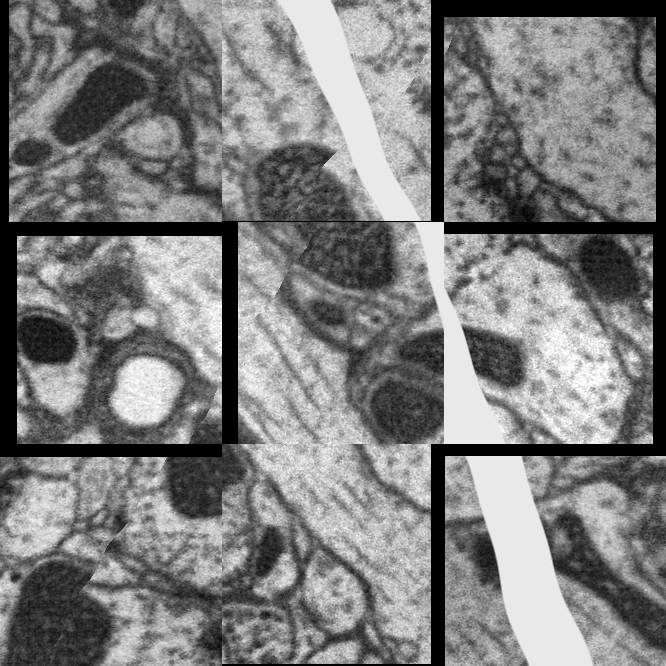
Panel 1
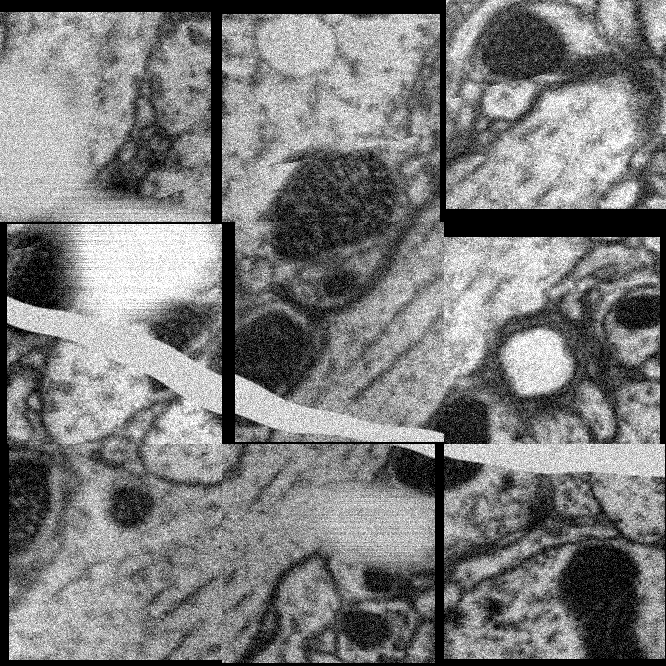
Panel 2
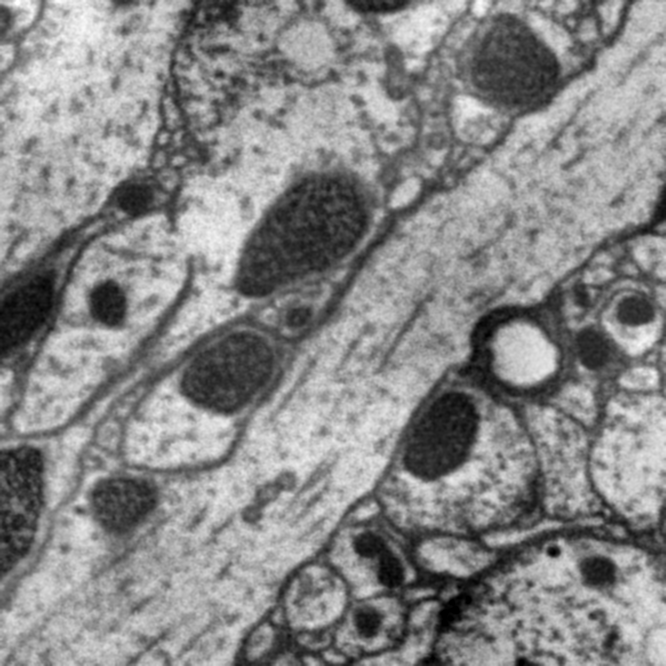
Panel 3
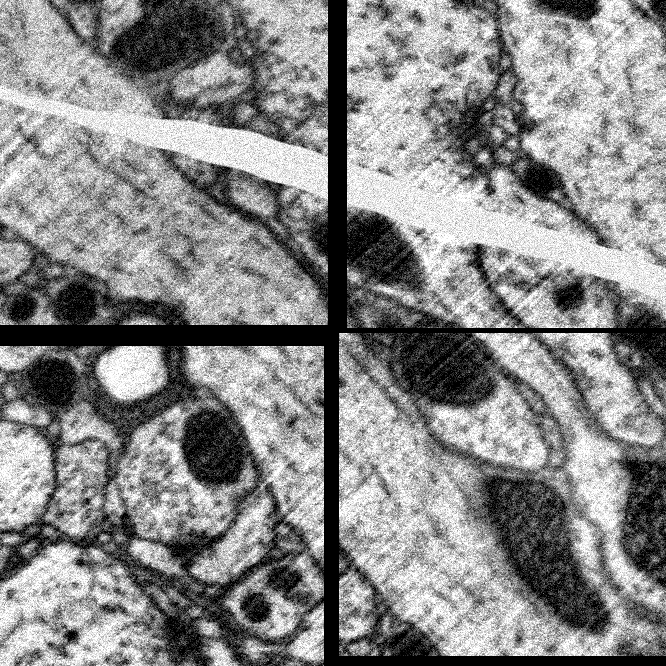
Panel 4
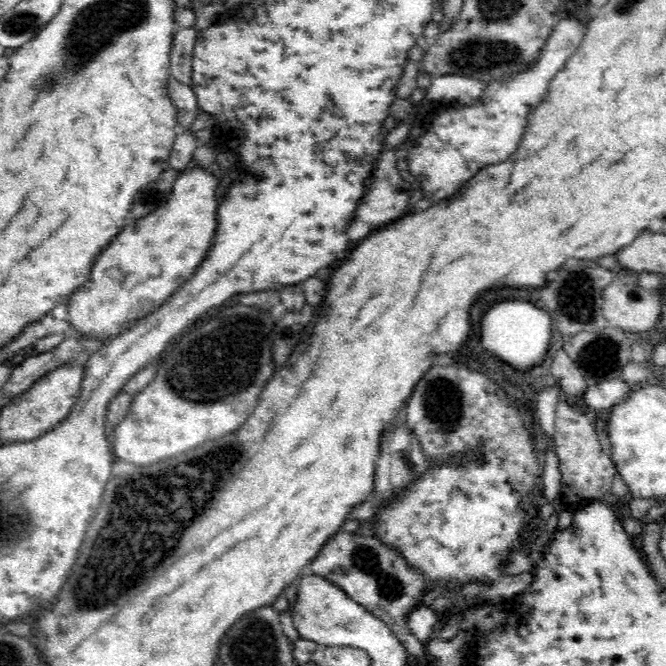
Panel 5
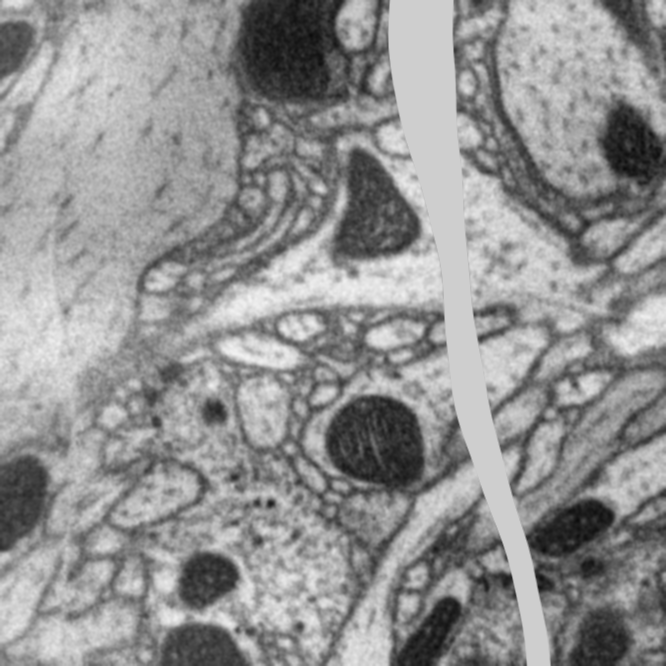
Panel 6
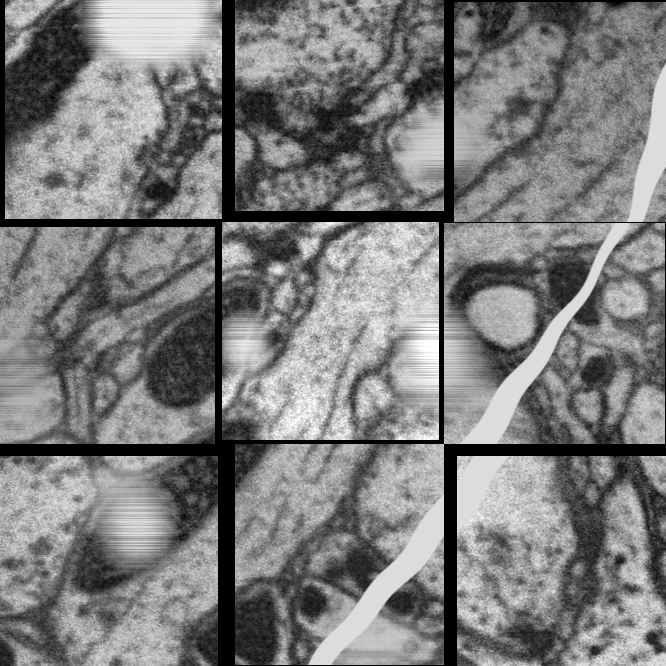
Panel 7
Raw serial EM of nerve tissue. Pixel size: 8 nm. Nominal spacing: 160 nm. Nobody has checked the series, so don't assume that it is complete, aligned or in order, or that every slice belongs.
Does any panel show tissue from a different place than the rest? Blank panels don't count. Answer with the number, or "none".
6

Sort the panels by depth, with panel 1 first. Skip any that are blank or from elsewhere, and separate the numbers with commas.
1, 2, 3, 4, 5, 7

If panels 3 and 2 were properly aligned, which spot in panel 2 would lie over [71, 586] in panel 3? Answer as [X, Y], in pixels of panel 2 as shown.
[90, 584]

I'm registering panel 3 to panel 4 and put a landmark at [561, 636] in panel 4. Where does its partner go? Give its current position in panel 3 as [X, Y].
[104, 625]

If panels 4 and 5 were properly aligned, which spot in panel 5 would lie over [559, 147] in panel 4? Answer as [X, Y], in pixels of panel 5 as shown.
[123, 164]

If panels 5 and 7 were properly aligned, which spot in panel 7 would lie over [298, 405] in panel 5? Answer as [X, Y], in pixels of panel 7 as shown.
[282, 393]

